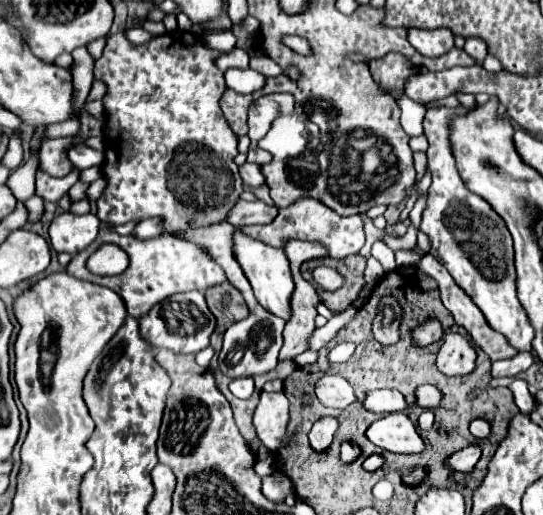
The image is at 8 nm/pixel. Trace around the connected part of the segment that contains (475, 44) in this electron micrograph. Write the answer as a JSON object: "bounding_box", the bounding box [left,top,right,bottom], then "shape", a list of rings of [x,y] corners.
{"bounding_box":[467,37,487,65],"shape":[[[467,37],[467,53],[481,65],[487,55],[487,45],[481,37]]]}

